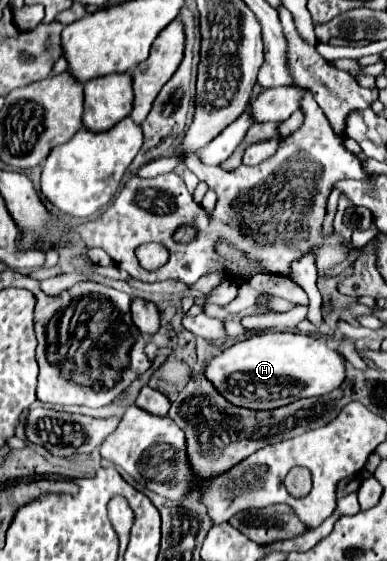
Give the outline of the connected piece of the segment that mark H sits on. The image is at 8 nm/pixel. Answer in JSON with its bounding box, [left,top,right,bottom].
[204,332,344,410]

